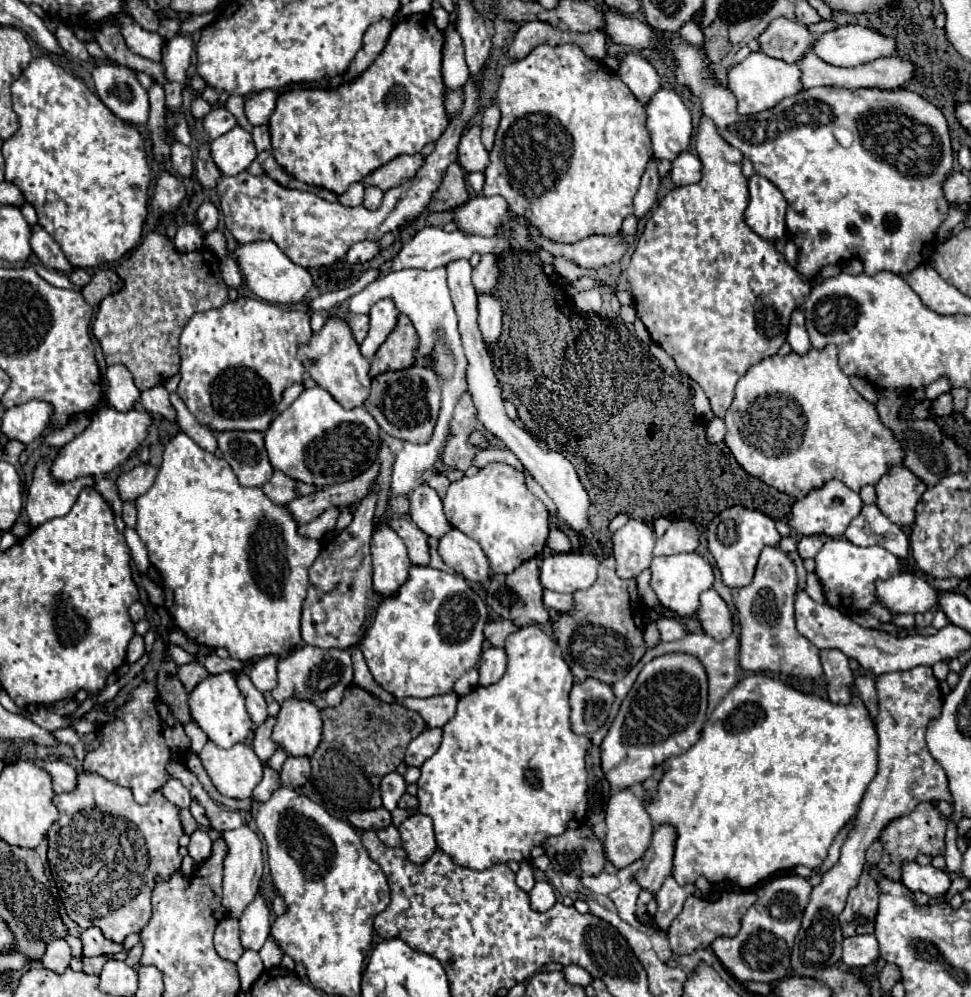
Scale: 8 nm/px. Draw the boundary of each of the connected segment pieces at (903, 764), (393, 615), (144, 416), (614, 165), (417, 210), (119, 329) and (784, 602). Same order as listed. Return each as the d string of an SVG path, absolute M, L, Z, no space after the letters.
M915 667L909 671L879 675L875 687L879 695L879 715L875 717L879 737L877 775L863 795L857 823L841 847L839 861L827 873L823 873L823 881L813 887L811 901L803 913L803 925L799 929L799 945L795 945L791 953L791 971L799 977L817 979L823 969L833 967L841 961L843 935L837 917L845 907L849 889L857 885L857 879L863 873L867 847L875 839L879 839L885 823L893 821L895 817L907 815L915 805L923 801L944 800L953 804L947 775L943 767L933 759L925 743L927 723L941 713L943 703L939 683L933 677L931 667Z
M413 565L409 569L407 581L391 597L385 597L381 601L375 613L375 621L367 631L365 639L361 641L361 651L375 681L397 699L403 697L427 699L443 695L449 693L455 681L463 673L473 669L475 663L479 661L483 649L483 627L487 617L489 611L485 601L465 583L461 575L449 575L433 567Z
M109 405L97 411L91 417L91 423L85 427L85 431L61 447L51 467L53 477L65 483L65 481L73 481L85 475L109 473L111 469L123 465L129 459L129 455L143 443L149 427L151 427L151 413L145 409L133 407L129 411L117 411L115 407Z
M541 45L535 47L525 59L519 59L515 63L509 63L503 71L501 77L501 85L495 93L495 101L499 103L501 109L501 125L497 127L497 135L495 135L495 145L489 153L491 163L485 169L485 187L483 193L489 195L501 195L507 205L509 211L517 217L523 217L531 227L539 229L539 233L555 243L577 243L589 235L615 235L621 229L621 223L627 215L633 213L633 197L639 189L641 183L641 175L645 171L647 161L653 155L651 149L651 135L645 127L647 123L647 113L645 107L635 99L635 95L629 91L629 87L619 79L619 75L615 71L611 71L607 65L603 65L597 59L587 57L577 45L559 45L559 47L549 47L549 45Z
M481 69L477 75L469 75L469 81L465 83L461 95L463 107L453 117L445 133L437 139L433 153L425 159L415 177L411 177L403 185L385 191L379 209L369 211L363 205L345 207L341 203L329 203L309 191L281 187L267 175L253 177L251 173L243 171L237 177L221 177L217 183L217 195L221 199L221 211L225 215L227 229L241 245L253 243L257 239L277 243L277 247L281 247L281 251L285 251L285 255L301 267L329 267L339 261L353 243L365 239L377 241L387 233L401 231L407 223L417 219L427 209L433 193L443 181L447 167L457 161L461 133L479 109L479 79L483 79L483 75L485 69Z
M151 231L113 271L123 279L123 287L101 301L93 335L103 349L107 365L125 365L133 375L135 387L145 391L179 373L181 329L193 313L223 307L229 301L229 289L221 279L215 253L205 247L179 253L161 231Z
M765 547L761 551L755 579L751 585L741 587L735 599L737 619L741 627L739 635L739 663L745 671L751 673L777 673L783 677L793 677L797 681L817 681L827 685L819 649L809 643L797 629L795 629L795 615L793 615L793 595L797 591L797 575L793 561L779 549L779 547Z

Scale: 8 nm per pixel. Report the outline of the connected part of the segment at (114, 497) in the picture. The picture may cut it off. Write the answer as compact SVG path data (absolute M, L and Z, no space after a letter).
M99 479L99 481L97 481L97 485L95 485L95 489L97 489L105 499L107 499L107 503L109 503L109 505L111 505L111 509L113 509L113 513L115 513L115 515L121 515L123 501L119 499L117 489L115 489L113 481L111 481L111 479Z

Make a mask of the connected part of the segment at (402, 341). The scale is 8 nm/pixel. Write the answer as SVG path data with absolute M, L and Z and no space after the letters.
M399 315L395 329L389 333L385 343L379 347L375 357L371 359L371 371L369 377L375 379L381 373L387 371L401 371L409 369L413 359L413 349L417 347L417 333L413 331L413 325L405 315Z

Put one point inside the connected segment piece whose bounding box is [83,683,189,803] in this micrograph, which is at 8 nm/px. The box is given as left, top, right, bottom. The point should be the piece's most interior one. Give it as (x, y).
(144, 736)

